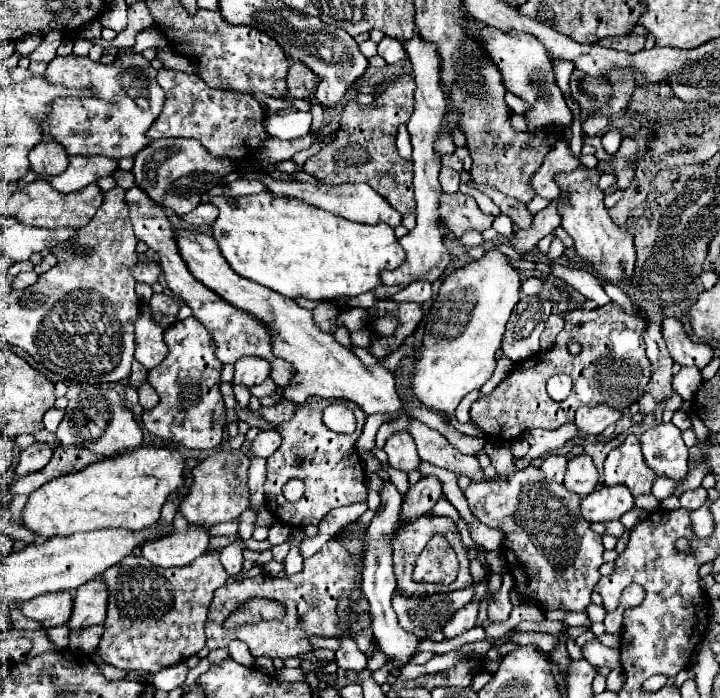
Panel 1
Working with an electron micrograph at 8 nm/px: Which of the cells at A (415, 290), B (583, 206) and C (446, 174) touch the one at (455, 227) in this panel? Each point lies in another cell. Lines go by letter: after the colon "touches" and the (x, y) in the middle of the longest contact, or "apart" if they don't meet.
A: apart
B: apart
C: touches (450, 193)

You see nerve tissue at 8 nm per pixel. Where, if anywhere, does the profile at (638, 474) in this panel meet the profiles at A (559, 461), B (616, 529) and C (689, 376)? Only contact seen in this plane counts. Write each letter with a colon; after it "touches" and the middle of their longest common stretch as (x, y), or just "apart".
A: apart
B: apart
C: apart

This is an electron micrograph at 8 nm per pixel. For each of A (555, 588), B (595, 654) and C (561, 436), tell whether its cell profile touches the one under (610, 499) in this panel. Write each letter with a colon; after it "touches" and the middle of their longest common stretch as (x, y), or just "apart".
A: touches (581, 512)
B: apart
C: apart

